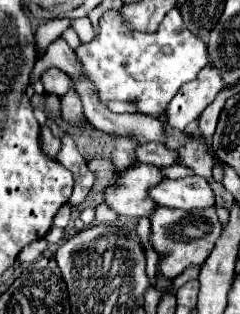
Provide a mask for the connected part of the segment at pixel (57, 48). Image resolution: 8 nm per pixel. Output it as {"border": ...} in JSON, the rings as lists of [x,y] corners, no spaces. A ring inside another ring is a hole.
{"border":[[[58,37],[56,41],[50,43],[50,47],[42,55],[42,59],[34,65],[32,75],[30,75],[30,83],[34,85],[40,79],[40,75],[50,67],[58,67],[76,79],[80,75],[80,67],[78,67],[78,61],[74,61],[74,59],[76,57],[74,57],[74,51],[70,49],[70,45],[64,41],[64,37]]]}

